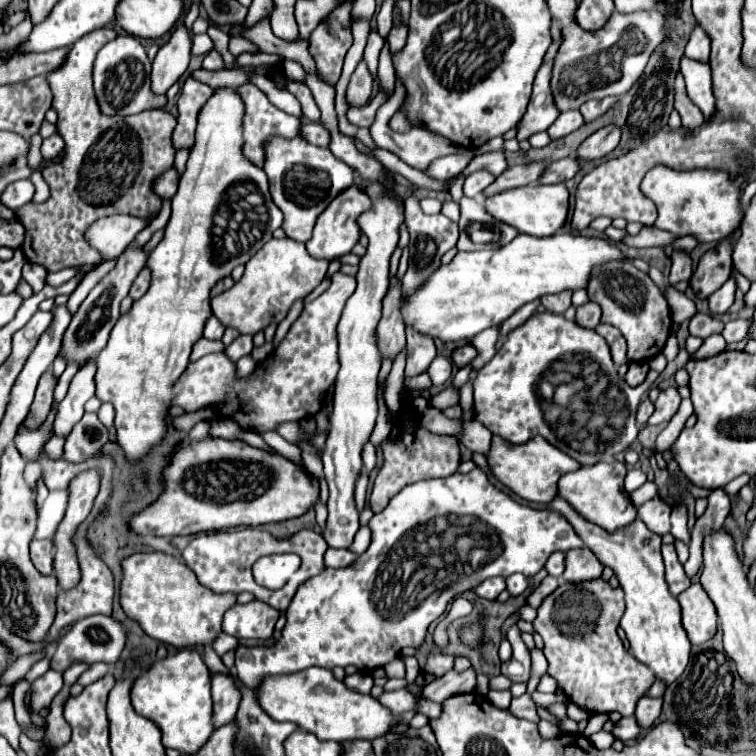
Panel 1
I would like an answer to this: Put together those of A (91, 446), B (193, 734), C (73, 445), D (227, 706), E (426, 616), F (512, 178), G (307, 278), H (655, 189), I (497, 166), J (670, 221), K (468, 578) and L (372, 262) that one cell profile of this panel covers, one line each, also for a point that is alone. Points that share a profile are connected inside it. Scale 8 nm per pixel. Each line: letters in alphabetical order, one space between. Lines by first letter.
A C
B
D
E K
F
G
H J
I
L

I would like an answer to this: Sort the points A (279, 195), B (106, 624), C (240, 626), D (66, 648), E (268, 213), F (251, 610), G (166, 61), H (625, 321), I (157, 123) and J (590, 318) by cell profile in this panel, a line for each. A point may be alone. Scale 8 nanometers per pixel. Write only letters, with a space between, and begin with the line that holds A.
A
B D
C F
E
G
H
I
J

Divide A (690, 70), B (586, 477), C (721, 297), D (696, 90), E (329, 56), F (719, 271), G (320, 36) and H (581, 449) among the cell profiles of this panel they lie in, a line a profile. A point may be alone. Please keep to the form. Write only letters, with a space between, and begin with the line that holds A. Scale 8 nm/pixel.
A D
B
C
E G
F
H

